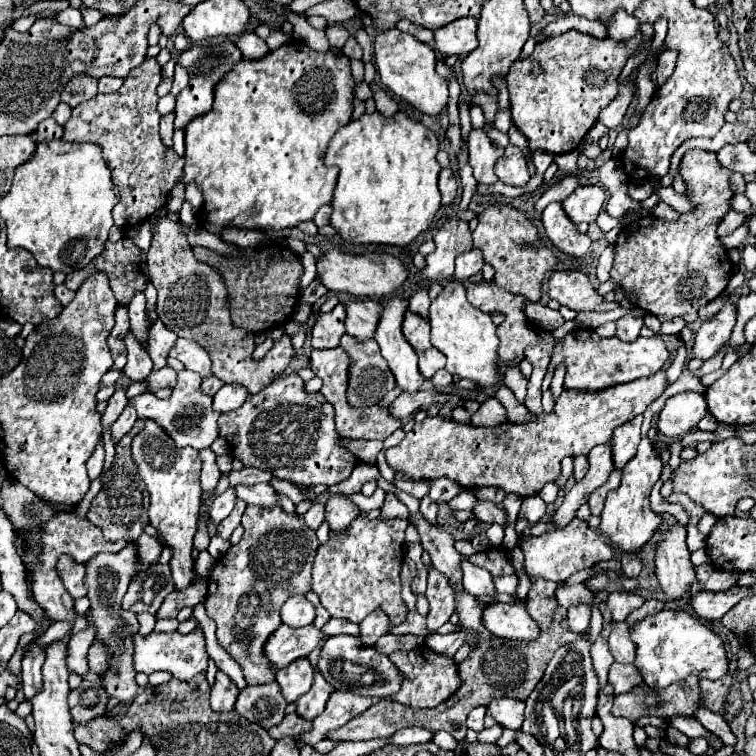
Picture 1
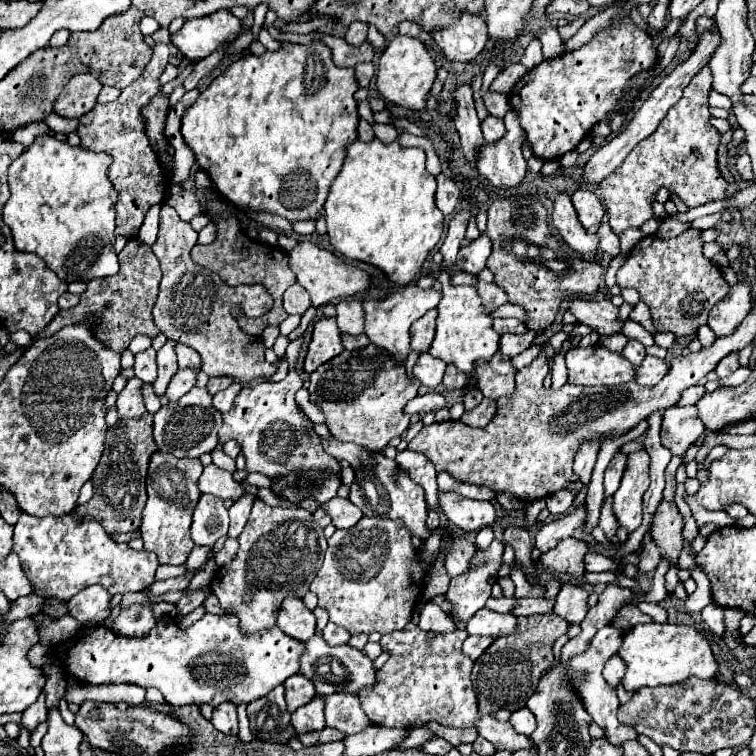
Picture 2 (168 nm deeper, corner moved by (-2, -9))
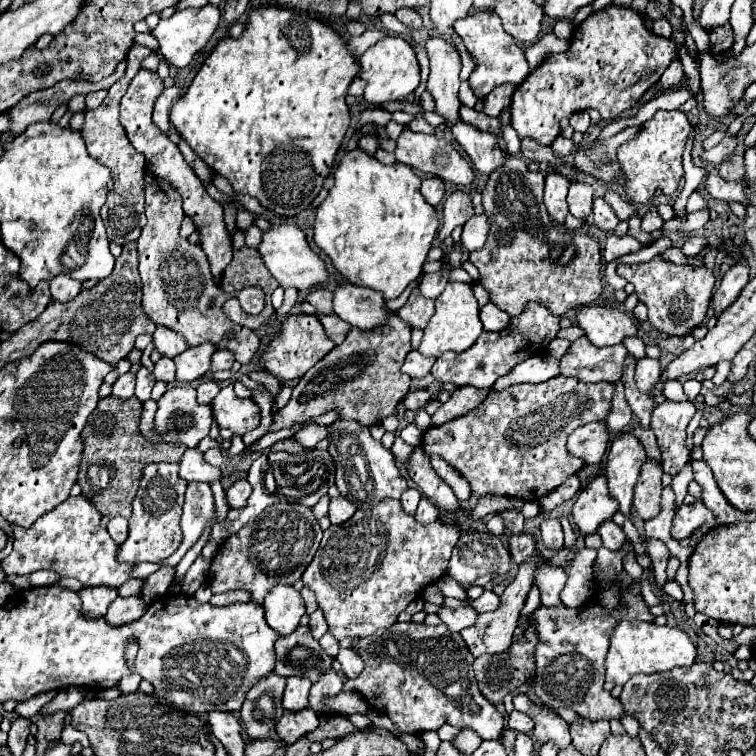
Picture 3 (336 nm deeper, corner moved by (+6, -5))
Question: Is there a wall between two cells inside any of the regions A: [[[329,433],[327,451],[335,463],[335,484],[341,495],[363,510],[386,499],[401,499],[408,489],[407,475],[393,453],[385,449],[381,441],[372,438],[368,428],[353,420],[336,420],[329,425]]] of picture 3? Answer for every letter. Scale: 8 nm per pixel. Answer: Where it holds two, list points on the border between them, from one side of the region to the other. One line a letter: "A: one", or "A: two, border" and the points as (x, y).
A: one

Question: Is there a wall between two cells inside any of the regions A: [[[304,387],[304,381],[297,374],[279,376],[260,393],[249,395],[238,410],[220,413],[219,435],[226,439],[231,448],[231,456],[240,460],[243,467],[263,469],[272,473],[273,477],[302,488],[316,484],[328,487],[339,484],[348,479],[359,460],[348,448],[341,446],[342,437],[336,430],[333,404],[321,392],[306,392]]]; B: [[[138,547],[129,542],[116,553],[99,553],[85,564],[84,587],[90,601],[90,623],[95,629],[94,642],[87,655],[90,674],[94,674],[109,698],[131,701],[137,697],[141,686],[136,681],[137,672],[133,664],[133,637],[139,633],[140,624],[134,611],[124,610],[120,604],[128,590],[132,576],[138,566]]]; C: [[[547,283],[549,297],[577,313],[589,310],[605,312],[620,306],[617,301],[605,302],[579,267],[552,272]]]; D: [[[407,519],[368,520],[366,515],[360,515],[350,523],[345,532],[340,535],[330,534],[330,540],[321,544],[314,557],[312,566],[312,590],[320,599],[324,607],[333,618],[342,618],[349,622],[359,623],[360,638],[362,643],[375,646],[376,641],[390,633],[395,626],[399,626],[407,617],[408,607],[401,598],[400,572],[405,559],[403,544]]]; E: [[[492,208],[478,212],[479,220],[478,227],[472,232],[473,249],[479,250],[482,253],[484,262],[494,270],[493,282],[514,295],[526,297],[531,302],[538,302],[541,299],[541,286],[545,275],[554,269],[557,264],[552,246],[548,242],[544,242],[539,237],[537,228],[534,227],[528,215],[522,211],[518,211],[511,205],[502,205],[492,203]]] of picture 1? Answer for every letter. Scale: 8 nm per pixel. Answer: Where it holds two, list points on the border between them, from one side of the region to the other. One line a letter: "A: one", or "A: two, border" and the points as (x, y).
A: one
B: two, border (94, 641), (98, 640), (109, 654), (107, 668), (97, 677)
C: one
D: two, border (359, 623), (371, 611), (381, 607), (394, 626)
E: one

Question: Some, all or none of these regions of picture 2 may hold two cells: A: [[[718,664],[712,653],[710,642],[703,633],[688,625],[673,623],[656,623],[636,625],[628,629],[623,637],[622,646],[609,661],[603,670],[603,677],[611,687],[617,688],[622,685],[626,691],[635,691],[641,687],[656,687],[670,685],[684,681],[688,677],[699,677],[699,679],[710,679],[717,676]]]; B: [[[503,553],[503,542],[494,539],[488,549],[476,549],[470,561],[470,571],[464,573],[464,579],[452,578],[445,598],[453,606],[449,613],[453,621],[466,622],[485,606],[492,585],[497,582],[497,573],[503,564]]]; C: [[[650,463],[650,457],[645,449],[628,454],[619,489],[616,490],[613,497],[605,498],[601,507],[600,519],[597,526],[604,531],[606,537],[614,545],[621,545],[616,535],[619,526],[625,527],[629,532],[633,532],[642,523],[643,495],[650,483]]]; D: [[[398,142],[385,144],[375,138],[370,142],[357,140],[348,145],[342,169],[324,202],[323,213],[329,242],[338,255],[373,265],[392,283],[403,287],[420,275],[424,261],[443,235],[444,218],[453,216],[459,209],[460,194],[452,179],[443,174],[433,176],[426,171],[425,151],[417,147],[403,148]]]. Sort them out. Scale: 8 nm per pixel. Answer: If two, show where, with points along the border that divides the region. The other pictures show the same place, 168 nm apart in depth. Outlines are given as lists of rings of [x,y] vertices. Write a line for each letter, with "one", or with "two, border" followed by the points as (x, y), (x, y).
A: two, border (617, 653), (625, 665), (621, 683)
B: one
C: two, border (613, 497), (613, 514), (619, 525)
D: two, border (435, 176), (435, 206), (445, 216)

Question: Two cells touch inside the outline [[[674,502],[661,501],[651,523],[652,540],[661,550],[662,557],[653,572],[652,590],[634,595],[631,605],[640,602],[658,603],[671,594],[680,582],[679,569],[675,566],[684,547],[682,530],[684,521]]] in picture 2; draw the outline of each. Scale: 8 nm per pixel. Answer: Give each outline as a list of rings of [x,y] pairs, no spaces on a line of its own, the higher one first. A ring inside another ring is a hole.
[[[663,500],[658,504],[651,523],[651,539],[657,543],[662,556],[670,562],[670,567],[665,575],[665,584],[671,595],[680,582],[678,579],[679,569],[675,563],[685,544],[682,537],[684,527],[682,519],[676,503]]]
[[[662,556],[661,560],[656,567],[656,570],[653,572],[653,583],[652,583],[652,590],[648,592],[643,592],[634,595],[634,599],[631,605],[637,605],[640,602],[649,602],[649,603],[658,603],[659,601],[663,600],[669,592],[666,589],[666,579],[665,575],[670,567],[670,562],[667,558]]]

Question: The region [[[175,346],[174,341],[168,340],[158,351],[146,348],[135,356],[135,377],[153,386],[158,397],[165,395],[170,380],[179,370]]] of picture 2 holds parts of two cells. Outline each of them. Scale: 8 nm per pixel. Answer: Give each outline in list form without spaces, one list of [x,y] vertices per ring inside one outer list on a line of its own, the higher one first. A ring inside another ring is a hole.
[[[168,340],[161,349],[157,351],[157,378],[153,383],[154,392],[158,397],[165,395],[170,380],[179,370],[176,352],[176,343]]]
[[[146,348],[145,351],[137,353],[133,369],[138,380],[153,386],[154,380],[157,378],[157,351],[153,348]]]

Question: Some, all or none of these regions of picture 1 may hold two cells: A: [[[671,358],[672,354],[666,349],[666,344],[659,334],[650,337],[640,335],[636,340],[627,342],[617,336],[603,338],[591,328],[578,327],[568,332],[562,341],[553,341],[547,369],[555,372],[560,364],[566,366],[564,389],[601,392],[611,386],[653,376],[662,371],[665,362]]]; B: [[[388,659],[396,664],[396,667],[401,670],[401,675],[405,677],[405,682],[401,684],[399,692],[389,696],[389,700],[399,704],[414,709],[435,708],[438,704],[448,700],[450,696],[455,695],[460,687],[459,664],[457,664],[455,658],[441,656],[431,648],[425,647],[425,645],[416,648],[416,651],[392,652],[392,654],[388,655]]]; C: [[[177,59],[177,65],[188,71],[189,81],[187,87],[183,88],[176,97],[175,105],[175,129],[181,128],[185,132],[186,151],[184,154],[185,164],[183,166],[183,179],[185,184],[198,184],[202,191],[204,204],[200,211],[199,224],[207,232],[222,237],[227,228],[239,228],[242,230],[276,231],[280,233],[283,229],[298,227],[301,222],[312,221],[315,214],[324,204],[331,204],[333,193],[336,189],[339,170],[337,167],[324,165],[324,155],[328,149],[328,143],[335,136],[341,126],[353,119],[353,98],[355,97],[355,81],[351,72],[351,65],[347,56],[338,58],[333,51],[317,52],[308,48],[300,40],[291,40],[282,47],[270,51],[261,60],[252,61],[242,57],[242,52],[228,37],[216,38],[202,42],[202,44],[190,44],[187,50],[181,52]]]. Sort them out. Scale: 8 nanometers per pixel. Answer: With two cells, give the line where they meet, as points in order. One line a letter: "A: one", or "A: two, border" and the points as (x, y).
A: one
B: one
C: two, border (243, 59), (217, 83), (213, 91), (212, 107), (203, 115), (194, 117), (183, 129)

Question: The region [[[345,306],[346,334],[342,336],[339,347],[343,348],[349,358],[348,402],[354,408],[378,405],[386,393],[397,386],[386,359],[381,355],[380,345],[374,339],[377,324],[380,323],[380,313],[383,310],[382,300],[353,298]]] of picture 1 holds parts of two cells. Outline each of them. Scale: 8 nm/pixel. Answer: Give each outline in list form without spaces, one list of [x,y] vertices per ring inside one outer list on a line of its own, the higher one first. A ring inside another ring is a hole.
[[[353,298],[345,306],[346,333],[361,341],[374,339],[383,310],[382,300]]]
[[[348,333],[340,340],[342,347],[349,358],[349,379],[347,385],[347,399],[354,408],[366,408],[378,405],[387,392],[394,390],[397,384],[386,359],[381,355],[380,345],[375,339],[357,340]]]

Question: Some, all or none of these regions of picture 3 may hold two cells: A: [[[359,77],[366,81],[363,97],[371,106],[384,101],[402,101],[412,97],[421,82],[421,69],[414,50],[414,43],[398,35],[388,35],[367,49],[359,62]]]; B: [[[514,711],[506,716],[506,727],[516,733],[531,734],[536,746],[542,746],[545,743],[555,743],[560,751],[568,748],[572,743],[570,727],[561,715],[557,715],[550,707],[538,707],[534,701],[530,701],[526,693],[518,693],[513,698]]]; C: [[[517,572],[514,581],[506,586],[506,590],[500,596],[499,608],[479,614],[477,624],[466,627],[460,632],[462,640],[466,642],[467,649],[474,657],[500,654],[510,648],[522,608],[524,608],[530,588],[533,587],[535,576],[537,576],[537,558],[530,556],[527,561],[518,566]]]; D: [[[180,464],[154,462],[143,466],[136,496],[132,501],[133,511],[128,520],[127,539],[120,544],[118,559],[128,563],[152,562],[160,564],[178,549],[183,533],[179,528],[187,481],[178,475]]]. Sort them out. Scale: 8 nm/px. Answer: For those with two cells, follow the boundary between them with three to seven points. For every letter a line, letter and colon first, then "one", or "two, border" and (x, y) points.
A: one
B: two, border (515, 708), (524, 712), (534, 721), (530, 730), (531, 733)
C: one
D: one

